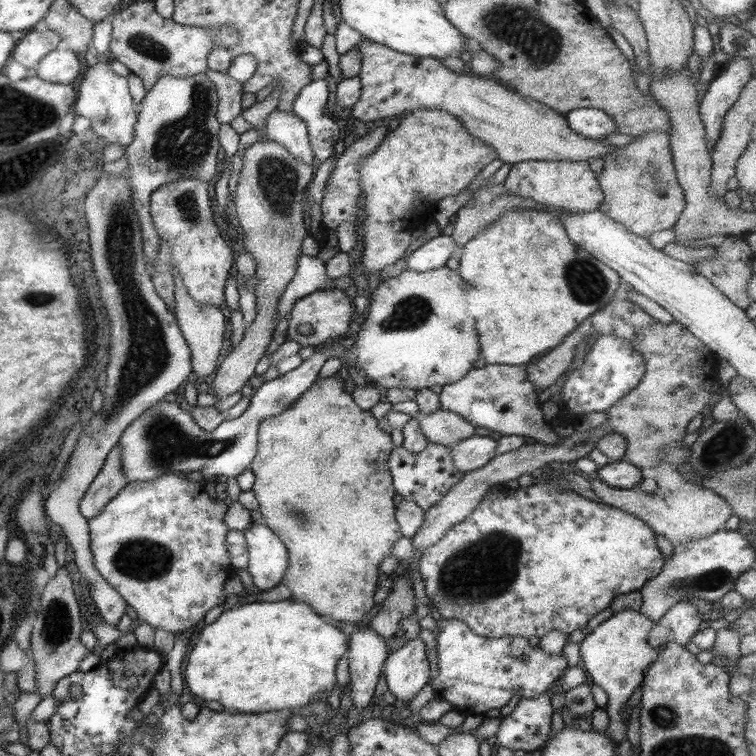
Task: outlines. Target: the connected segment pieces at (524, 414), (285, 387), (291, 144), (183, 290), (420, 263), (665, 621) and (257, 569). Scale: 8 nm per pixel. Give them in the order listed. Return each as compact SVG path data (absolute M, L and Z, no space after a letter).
M486 365L474 368L462 380L444 386L439 395L440 409L462 416L472 426L499 432L502 436L522 436L542 444L562 443L543 418L539 392L526 378L527 365Z
M335 339L328 344L319 346L316 348L314 355L302 362L300 367L290 370L284 376L279 376L276 379L270 380L270 382L258 383L254 390L254 394L251 396L250 404L240 417L232 418L232 420L224 420L218 428L210 433L206 433L200 429L196 422L193 420L190 412L186 412L180 408L178 403L168 403L164 399L158 401L156 405L145 410L140 417L137 417L134 422L126 427L123 431L123 435L120 437L118 444L121 448L121 465L123 473L126 475L128 482L136 481L151 481L155 478L160 478L163 474L168 473L190 473L198 472L202 470L206 481L208 476L227 476L227 478L237 478L244 470L248 469L257 455L258 450L258 427L264 422L264 420L272 417L279 416L294 405L294 402L298 401L312 385L319 375L321 368L324 366L328 358L332 358L333 355L344 355L349 365L356 366L357 358L349 349L348 339Z
M274 109L266 118L266 139L288 149L298 162L314 165L306 121L292 111Z
M178 271L173 272L174 279L174 311L177 321L190 347L192 356L192 370L198 378L205 378L216 372L218 366L218 357L223 349L227 348L227 343L222 334L226 332L226 316L218 307L199 303L195 301L188 293L186 285L183 284L183 278L179 276Z
M440 234L409 254L406 268L426 272L446 267L446 262L452 258L456 248L458 245L454 237Z
M690 601L679 602L670 607L657 624L674 632L674 641L678 645L687 645L706 625L696 605Z
M254 522L244 536L249 552L247 571L256 588L260 592L268 591L281 584L289 565L289 552L284 543L265 523Z

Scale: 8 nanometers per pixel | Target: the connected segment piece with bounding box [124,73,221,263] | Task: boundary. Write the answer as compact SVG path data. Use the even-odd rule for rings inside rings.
M200 73L194 76L173 77L165 74L156 81L156 84L146 93L140 103L140 111L137 115L137 123L134 130L133 141L126 147L125 156L128 157L128 176L131 178L133 190L133 207L136 209L143 238L143 251L147 262L155 262L161 247L160 237L157 233L153 218L149 211L152 191L159 186L170 184L180 179L210 180L218 170L218 158L220 143L218 143L218 131L221 125L216 118L218 95L215 82Z

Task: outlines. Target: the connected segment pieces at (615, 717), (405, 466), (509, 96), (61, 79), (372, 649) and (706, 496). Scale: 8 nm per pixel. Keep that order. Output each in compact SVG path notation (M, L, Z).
M633 609L618 611L593 631L588 632L579 646L579 655L584 662L583 668L588 676L592 677L592 682L604 688L608 694L605 710L609 716L609 724L604 733L616 743L627 738L620 710L627 704L634 690L641 685L648 667L659 657L660 648L648 644L653 624L653 620L640 611Z
M428 443L424 450L416 454L407 451L402 445L393 446L387 458L387 470L392 479L394 493L403 500L413 501L424 511L439 503L465 475L454 464L450 448L436 443Z
M362 38L354 46L361 52L362 68L357 77L361 82L361 95L352 109L351 118L376 122L394 116L405 116L415 110L428 110L437 108L453 114L474 137L493 146L496 155L503 163L516 164L524 161L568 161L589 162L593 158L606 158L612 151L620 148L598 143L596 139L582 138L568 125L564 114L556 112L553 108L531 98L522 96L511 87L505 86L493 78L460 75L448 69L440 59L432 57L413 57L409 54L399 53L387 46L368 41Z
M54 49L40 59L37 76L44 82L54 84L72 84L80 77L80 60L74 51Z
M367 621L364 622L364 627L360 627L357 632L351 634L348 640L348 660L349 660L349 673L352 684L351 698L353 706L356 707L358 712L362 712L364 708L368 708L372 704L371 700L383 672L383 664L386 662L389 649L387 642L384 642L384 637L376 633L374 629L367 626Z
M663 462L652 468L652 476L656 478L658 484L654 492L620 489L602 482L602 479L593 475L589 478L591 489L603 504L641 518L656 535L666 537L674 547L722 531L729 518L732 518L733 508L724 498L720 498L712 490L686 481L671 462Z

